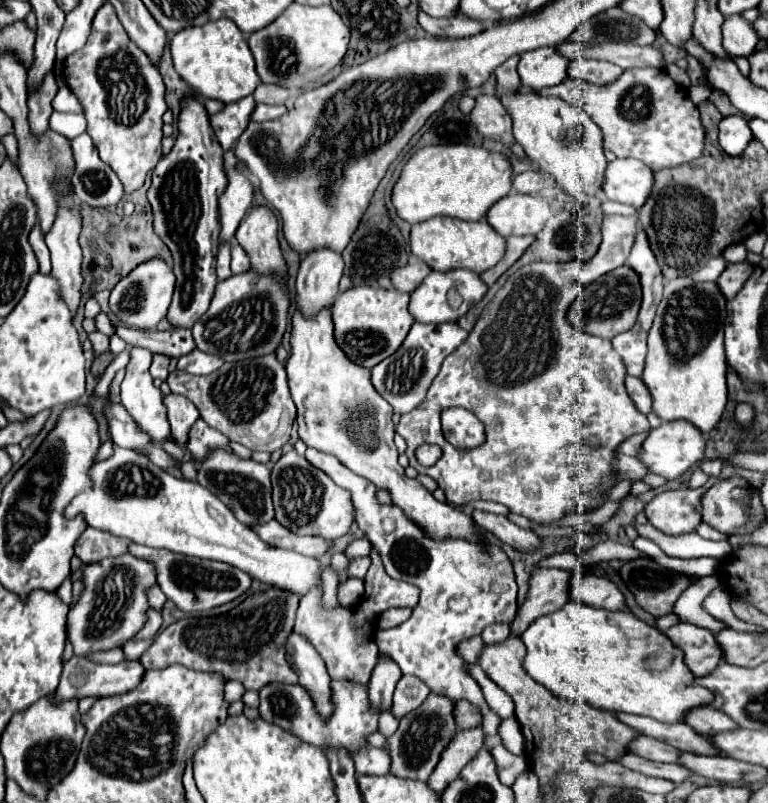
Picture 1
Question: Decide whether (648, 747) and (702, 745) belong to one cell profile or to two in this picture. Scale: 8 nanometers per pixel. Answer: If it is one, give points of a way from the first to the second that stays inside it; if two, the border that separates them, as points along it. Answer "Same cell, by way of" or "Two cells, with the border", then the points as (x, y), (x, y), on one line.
Two cells, with the border (639, 735), (644, 735), (650, 738), (655, 738), (656, 740), (662, 742), (667, 742), (668, 744), (674, 746), (674, 748), (681, 750), (683, 753)

